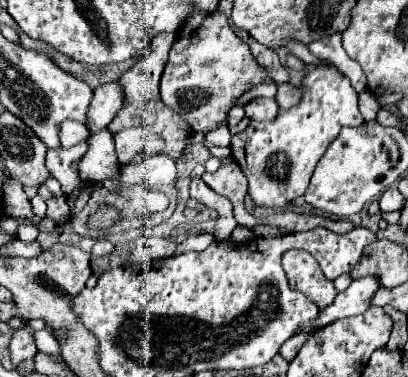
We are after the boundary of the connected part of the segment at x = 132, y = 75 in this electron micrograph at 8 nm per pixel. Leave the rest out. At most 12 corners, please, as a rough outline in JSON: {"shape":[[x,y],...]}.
{"shape":[[158,34],[120,78],[126,104],[110,124],[142,126],[178,160],[188,122],[160,100],[176,34]]}

